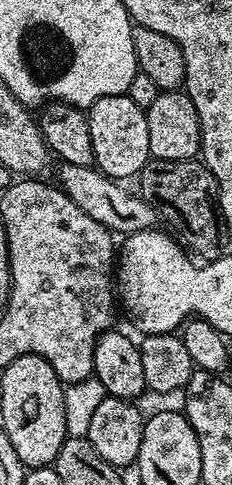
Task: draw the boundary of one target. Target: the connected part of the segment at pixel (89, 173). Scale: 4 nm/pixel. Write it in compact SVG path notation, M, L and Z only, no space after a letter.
M62 163L59 166L57 186L61 187L64 194L92 221L100 221L111 233L129 233L133 231L148 230L155 226L156 212L145 199L134 195L130 191L125 191L123 184L119 180L112 179L105 175L103 171L98 170L97 166L85 167L84 165L72 165L71 163Z

